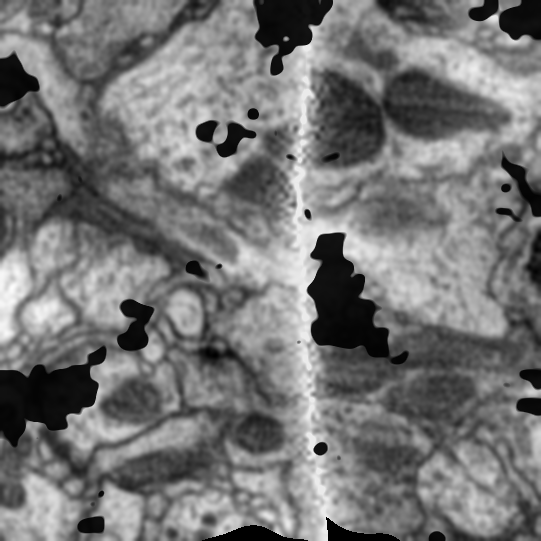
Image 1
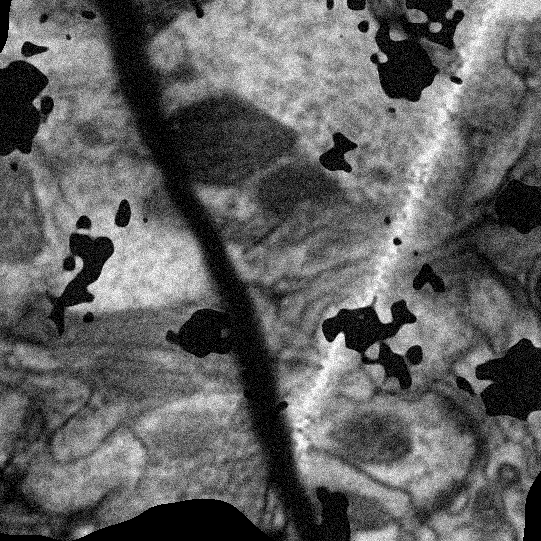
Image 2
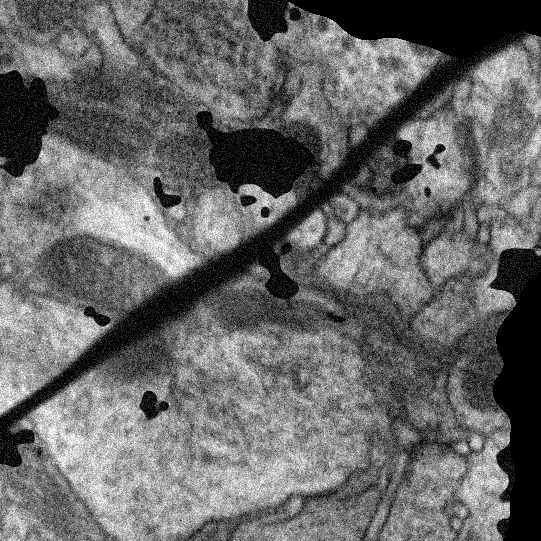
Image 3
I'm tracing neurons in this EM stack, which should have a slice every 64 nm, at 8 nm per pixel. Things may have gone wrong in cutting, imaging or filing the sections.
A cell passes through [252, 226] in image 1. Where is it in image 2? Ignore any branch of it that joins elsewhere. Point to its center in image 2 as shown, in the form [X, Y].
[280, 237]

